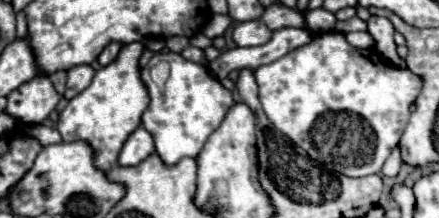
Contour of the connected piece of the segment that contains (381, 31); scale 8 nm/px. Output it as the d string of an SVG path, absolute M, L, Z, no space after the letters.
M370 17L368 21L368 33L376 41L376 49L384 59L388 59L392 65L400 63L400 57L396 53L396 43L394 43L394 27L386 17Z

